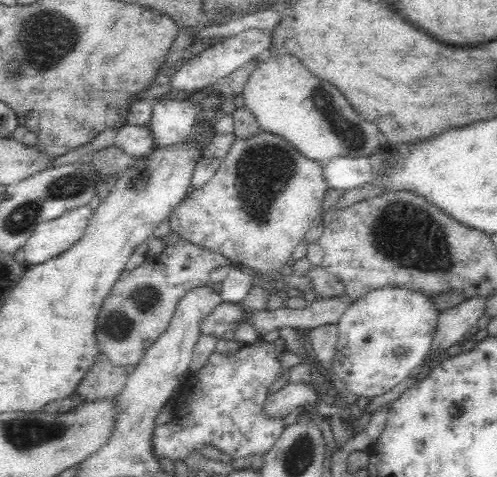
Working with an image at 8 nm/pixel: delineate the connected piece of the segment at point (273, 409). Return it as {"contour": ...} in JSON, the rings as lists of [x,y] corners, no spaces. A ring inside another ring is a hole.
{"contour":[[[308,383],[287,384],[273,395],[269,394],[262,416],[266,420],[282,420],[293,410],[305,405],[318,404],[316,391],[313,385]]]}

